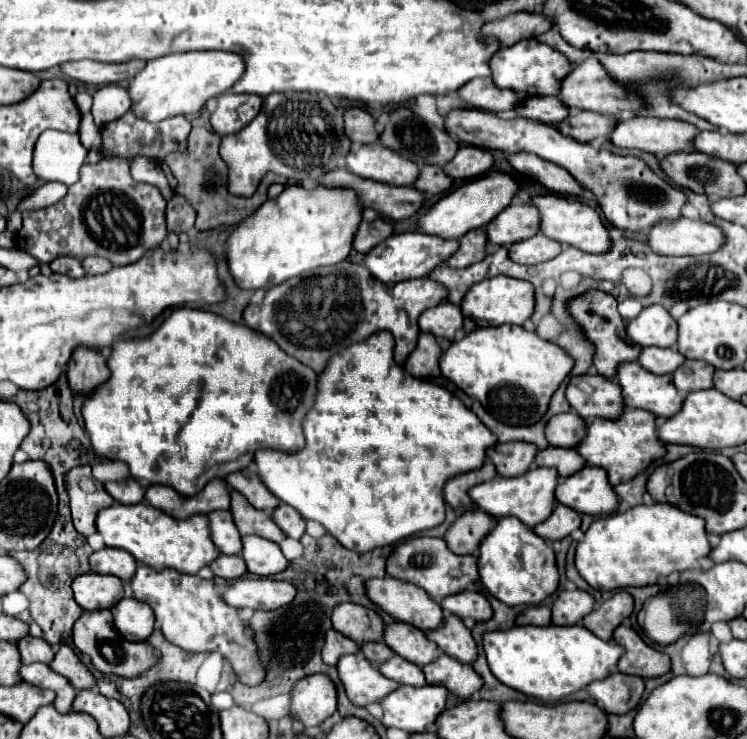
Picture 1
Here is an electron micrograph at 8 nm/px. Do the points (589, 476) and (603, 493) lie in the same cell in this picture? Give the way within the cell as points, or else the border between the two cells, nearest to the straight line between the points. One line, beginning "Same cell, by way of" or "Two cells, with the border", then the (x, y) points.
Same cell, by way of (597, 478)

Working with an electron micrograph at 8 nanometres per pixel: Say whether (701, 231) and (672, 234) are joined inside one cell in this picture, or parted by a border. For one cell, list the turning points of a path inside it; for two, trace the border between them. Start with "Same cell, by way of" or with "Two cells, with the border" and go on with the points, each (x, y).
Same cell, by way of (686, 232)

